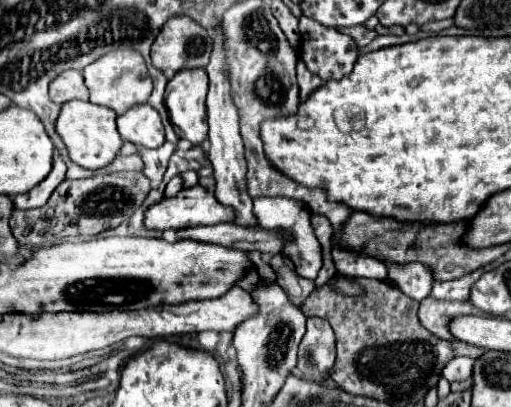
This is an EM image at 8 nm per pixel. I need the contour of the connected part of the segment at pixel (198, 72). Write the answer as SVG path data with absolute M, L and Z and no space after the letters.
M194 68L176 72L168 82L164 94L164 104L168 108L176 134L190 140L194 146L202 144L208 138L206 92L208 74L204 68Z

